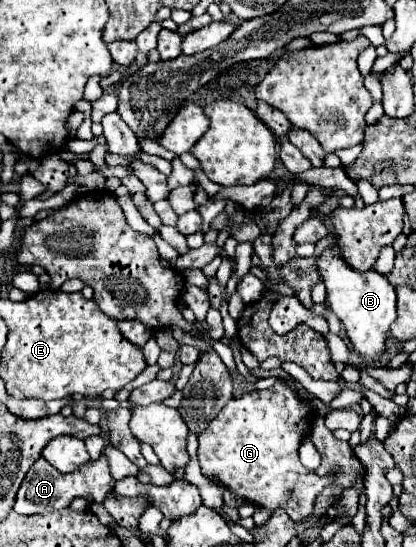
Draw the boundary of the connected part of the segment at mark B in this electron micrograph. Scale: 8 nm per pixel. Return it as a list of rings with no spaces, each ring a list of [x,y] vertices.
[[[338,247],[326,249],[318,259],[318,269],[322,273],[322,281],[326,285],[326,299],[332,311],[344,325],[348,339],[354,345],[354,351],[366,359],[378,359],[386,351],[386,339],[390,325],[396,319],[396,291],[388,283],[388,279],[376,271],[354,271],[350,269],[342,257]]]

